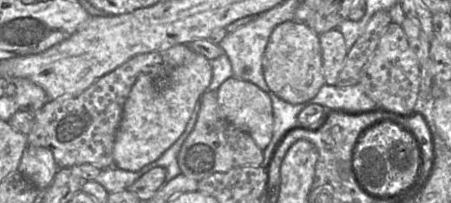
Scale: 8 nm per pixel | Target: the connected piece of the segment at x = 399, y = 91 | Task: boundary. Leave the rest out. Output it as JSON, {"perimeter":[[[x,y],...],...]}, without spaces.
{"perimeter":[[[391,22],[388,25],[364,70],[360,85],[365,93],[384,111],[406,117],[419,114],[416,112],[415,106],[421,85],[420,64],[399,24]]]}

